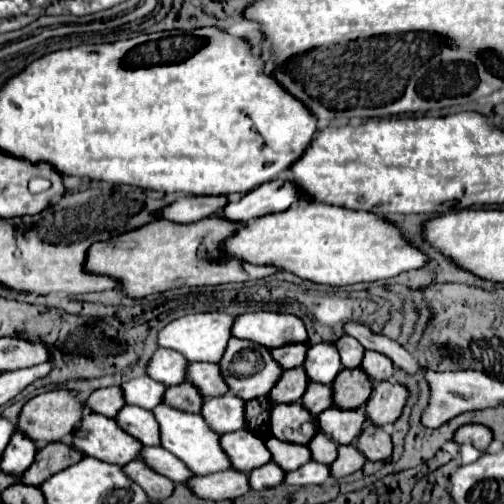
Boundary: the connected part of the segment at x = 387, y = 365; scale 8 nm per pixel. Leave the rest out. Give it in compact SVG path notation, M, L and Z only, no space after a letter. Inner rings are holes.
M364 352L364 358L362 358L362 364L360 368L366 372L366 376L372 380L372 382L382 382L382 380L390 380L392 378L392 372L394 372L394 366L392 362L382 356L380 352Z

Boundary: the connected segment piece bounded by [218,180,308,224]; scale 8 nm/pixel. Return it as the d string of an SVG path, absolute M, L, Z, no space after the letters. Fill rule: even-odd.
M272 180L266 182L248 194L244 194L238 202L228 202L218 216L232 222L248 222L252 218L260 218L272 212L288 210L296 200L308 200L290 180Z

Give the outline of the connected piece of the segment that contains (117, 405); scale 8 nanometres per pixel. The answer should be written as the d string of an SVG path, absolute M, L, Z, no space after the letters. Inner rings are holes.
M116 386L94 390L88 396L88 400L84 402L84 408L92 410L96 414L102 414L106 418L116 418L116 414L120 412L122 406L124 406L124 398L122 398L120 388L116 388Z

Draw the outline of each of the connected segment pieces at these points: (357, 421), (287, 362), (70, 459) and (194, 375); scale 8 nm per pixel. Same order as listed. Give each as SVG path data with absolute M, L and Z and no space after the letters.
M328 408L328 412L320 412L316 416L318 430L326 436L330 436L336 444L354 444L354 440L362 432L366 416L360 410L338 410Z
M286 344L284 348L276 348L272 350L272 358L276 358L276 362L288 370L288 368L298 368L304 362L304 354L308 350L308 344Z
M64 442L46 444L44 448L38 448L32 466L20 476L20 482L28 484L28 486L40 486L52 474L80 462L82 458L84 458L82 452L74 450L72 446L68 446Z
M204 362L188 364L186 380L190 384L196 384L196 388L200 388L200 396L204 398L224 396L228 392L228 386L224 384L220 368L216 364L204 364Z

